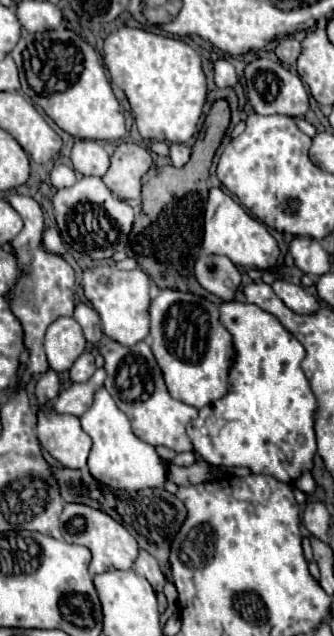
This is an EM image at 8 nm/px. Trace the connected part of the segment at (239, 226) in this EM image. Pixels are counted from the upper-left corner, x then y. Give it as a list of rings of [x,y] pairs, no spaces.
[[[219,187],[209,190],[207,210],[205,210],[205,224],[203,224],[203,252],[207,254],[221,254],[227,256],[233,264],[243,268],[259,268],[267,270],[277,262],[279,248],[275,238],[267,232],[267,228],[251,218],[239,202],[235,202],[227,192]]]

